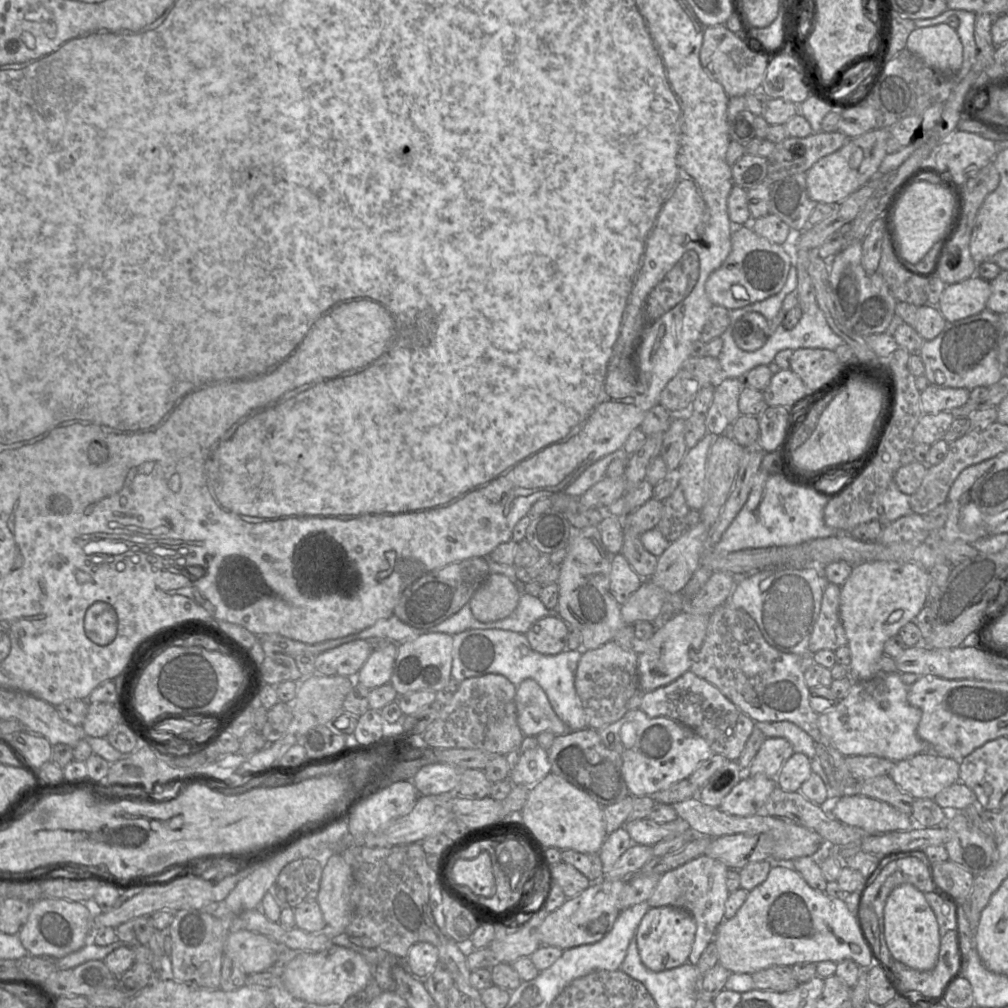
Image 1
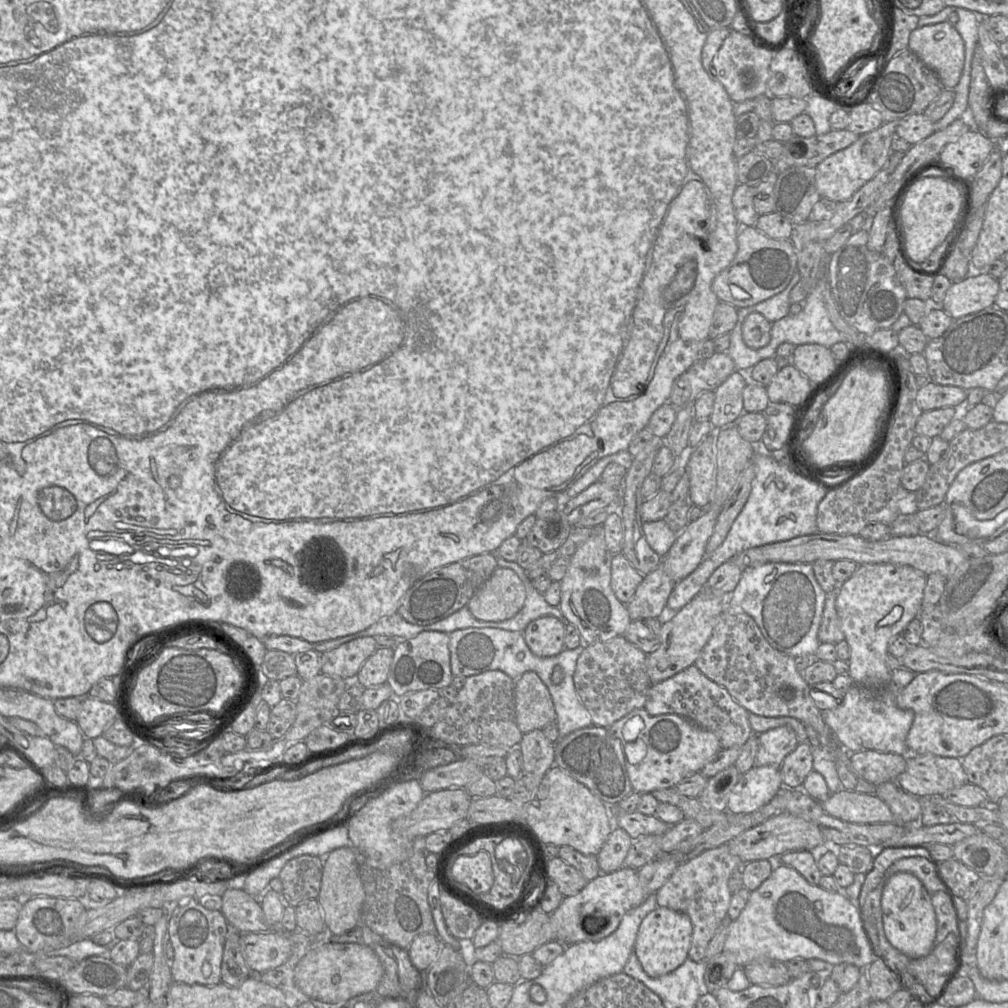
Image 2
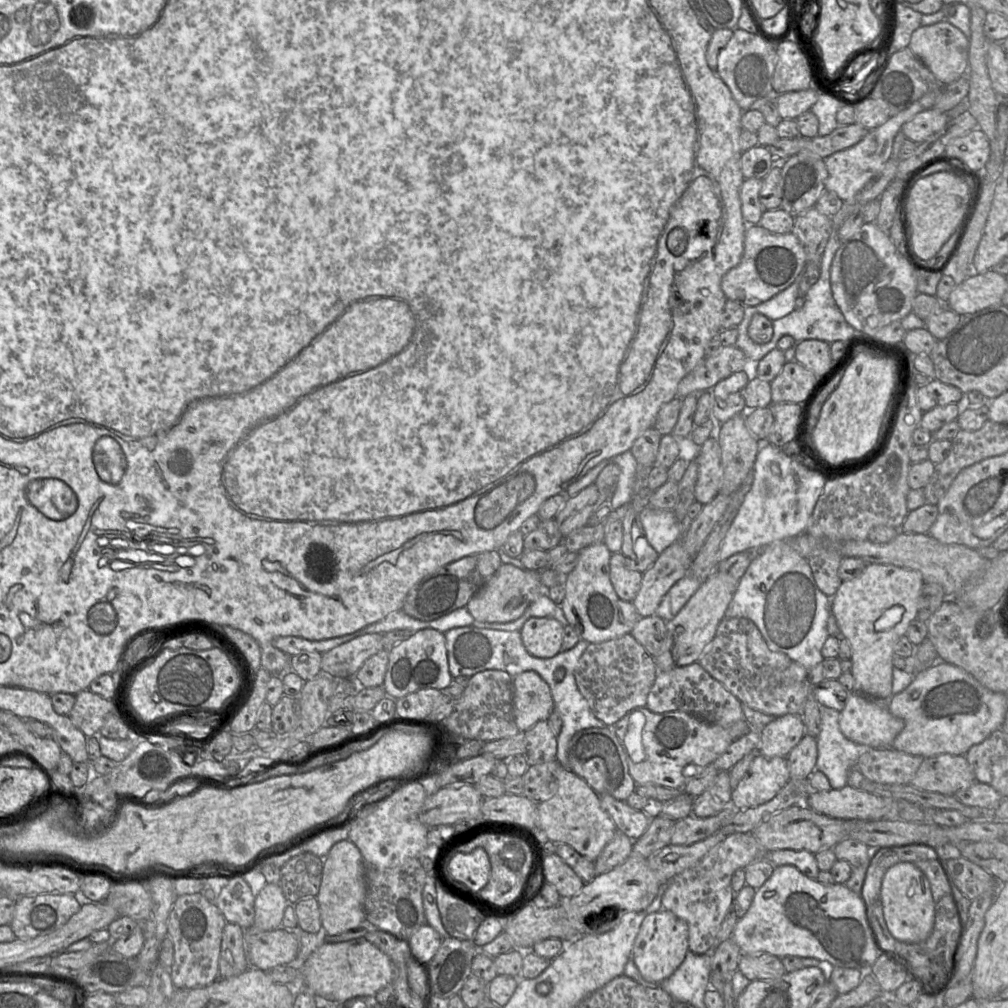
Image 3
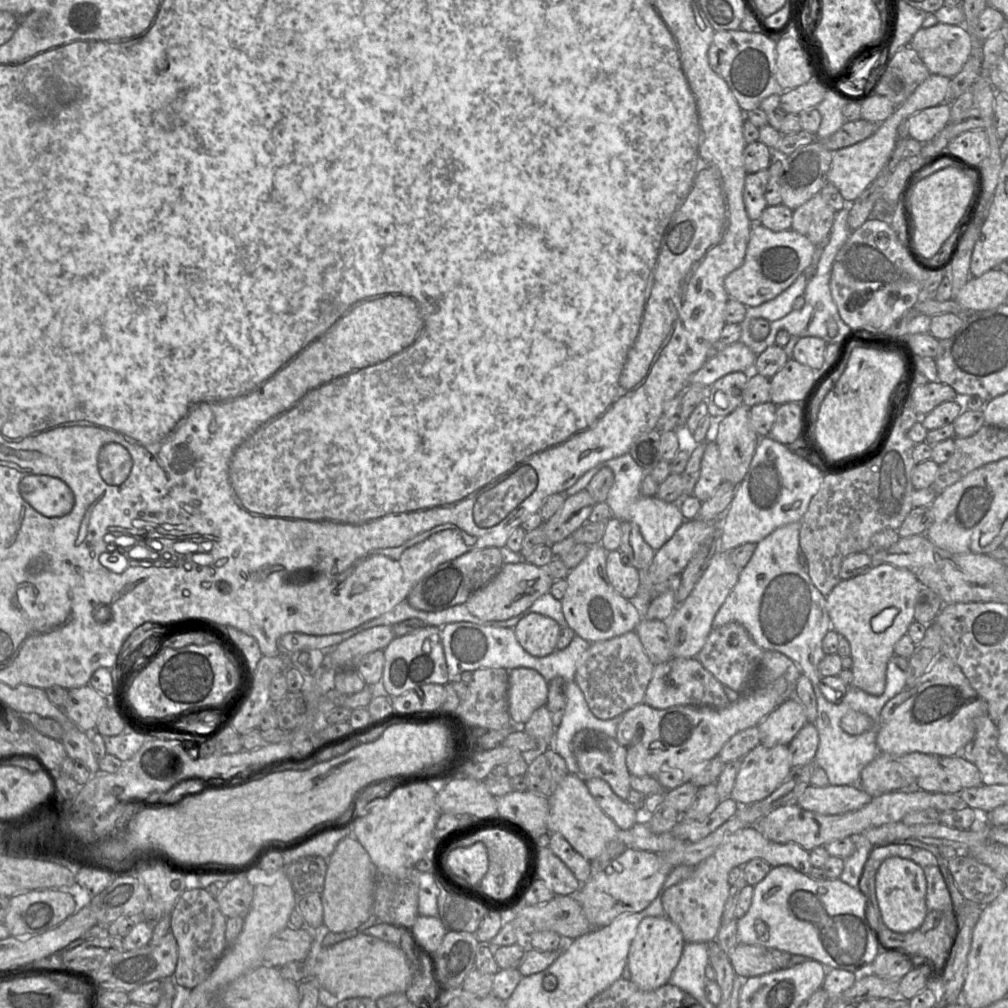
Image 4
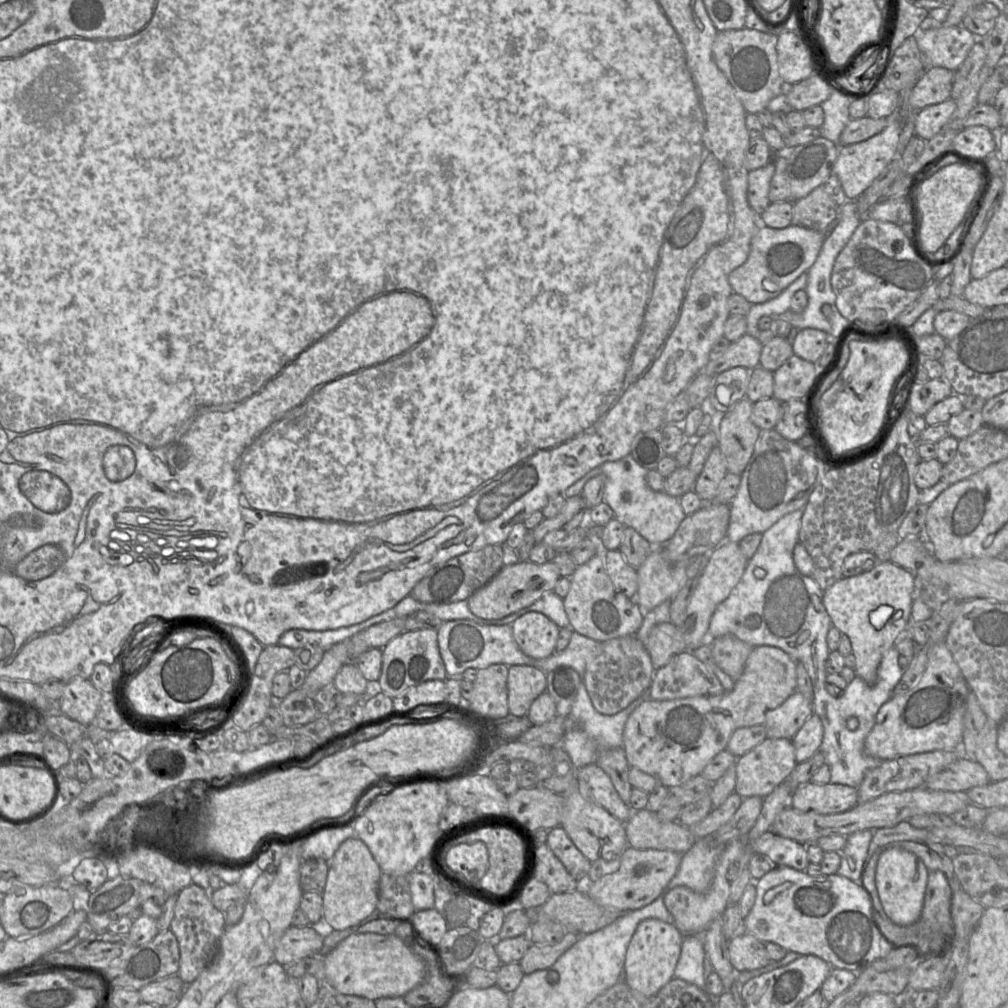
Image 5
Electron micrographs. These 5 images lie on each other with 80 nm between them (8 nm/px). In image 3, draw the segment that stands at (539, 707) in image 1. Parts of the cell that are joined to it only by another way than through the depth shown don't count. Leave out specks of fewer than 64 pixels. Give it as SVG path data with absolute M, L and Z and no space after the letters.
M525 671L513 677L513 718L520 732L532 728L537 722L548 720L554 702L548 684L534 671Z

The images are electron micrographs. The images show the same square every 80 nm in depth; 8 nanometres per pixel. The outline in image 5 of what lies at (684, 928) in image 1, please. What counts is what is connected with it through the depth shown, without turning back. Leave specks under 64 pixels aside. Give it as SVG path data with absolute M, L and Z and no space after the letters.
M655 918L641 921L627 948L624 962L625 983L638 994L654 996L674 977L683 939L684 936L674 924Z

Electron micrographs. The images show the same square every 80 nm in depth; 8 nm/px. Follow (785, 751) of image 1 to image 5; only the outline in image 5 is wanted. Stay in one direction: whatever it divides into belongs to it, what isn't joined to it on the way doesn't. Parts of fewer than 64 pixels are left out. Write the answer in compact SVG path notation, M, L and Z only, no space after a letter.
M798 690L793 692L781 705L767 712L764 722L767 738L791 739L813 713L813 699L807 699Z

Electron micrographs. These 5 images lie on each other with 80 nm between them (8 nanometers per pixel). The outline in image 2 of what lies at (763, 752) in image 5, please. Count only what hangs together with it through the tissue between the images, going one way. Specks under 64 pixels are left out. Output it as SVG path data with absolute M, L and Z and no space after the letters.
M753 766L740 778L729 794L727 811L731 814L754 812L770 802L783 786L780 767Z

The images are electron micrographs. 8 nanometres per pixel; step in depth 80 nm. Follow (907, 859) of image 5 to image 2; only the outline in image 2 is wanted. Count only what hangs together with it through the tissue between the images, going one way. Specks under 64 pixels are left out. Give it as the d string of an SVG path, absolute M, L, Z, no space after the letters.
M898 872L886 882L881 908L886 938L899 952L910 959L925 957L935 946L937 920L931 895L922 882L913 874Z

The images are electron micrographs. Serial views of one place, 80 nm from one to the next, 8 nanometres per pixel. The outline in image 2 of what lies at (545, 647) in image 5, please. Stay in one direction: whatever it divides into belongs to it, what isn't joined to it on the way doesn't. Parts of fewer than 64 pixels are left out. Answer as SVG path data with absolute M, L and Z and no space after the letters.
M553 615L531 621L523 636L531 652L538 657L558 655L565 649L565 625Z

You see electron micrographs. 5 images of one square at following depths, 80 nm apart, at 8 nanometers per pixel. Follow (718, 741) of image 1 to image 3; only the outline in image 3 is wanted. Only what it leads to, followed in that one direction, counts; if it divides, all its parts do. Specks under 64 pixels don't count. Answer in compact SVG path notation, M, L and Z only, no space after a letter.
M698 662L669 671L657 670L655 681L647 696L646 708L654 713L682 711L722 727L730 727L740 720L746 719L742 703Z

